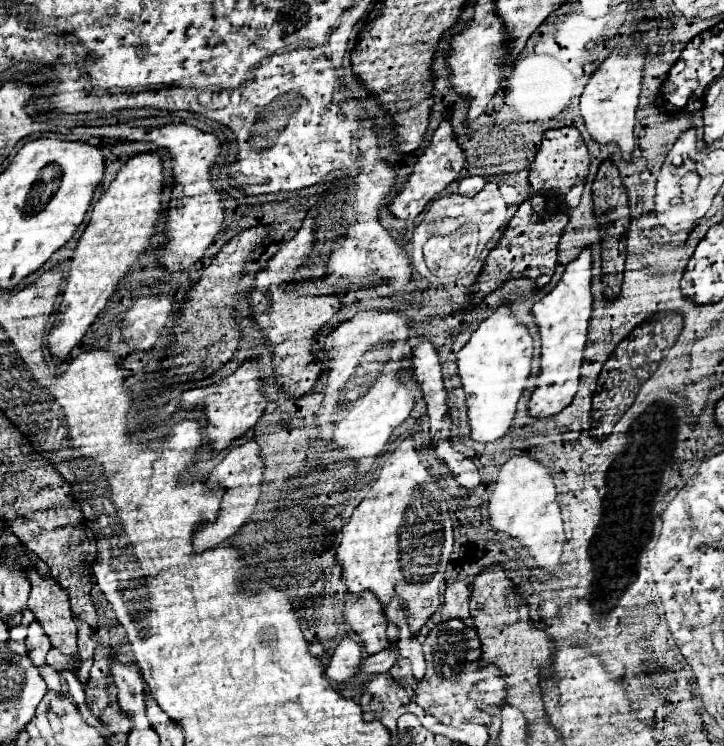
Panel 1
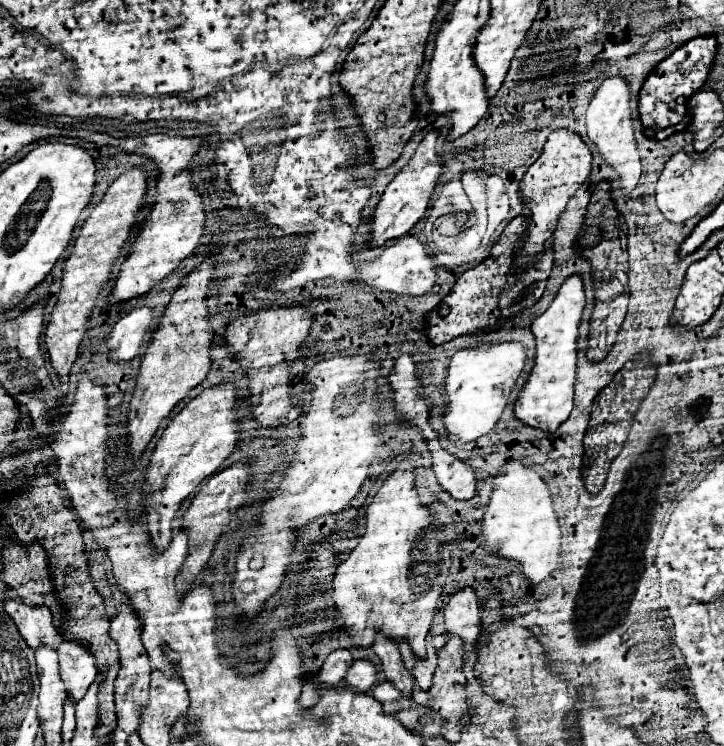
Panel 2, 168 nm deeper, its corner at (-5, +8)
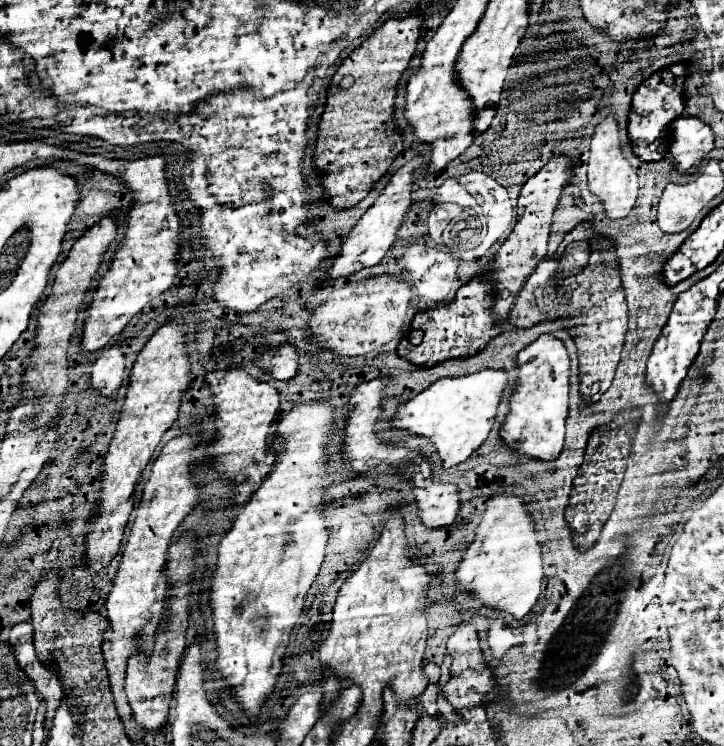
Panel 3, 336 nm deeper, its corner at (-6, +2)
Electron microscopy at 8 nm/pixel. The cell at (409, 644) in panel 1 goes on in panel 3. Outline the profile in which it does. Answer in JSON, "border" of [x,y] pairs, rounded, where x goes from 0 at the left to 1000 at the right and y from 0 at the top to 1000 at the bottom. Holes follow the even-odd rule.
{"border":[[[594,918],[586,932],[580,934],[580,953],[588,956],[588,958],[605,958],[605,950],[602,950],[602,934],[605,934],[605,921],[602,918]]]}

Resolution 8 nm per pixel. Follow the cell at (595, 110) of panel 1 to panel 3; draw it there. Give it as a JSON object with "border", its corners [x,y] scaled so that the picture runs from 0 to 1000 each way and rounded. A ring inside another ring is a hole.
{"border":[[[837,157],[820,176],[815,192],[815,213],[812,213],[812,253],[829,267],[834,275],[834,286],[843,294],[859,294],[876,277],[881,248],[878,248],[878,229],[870,224],[867,213],[859,208],[854,168],[845,157]]]}

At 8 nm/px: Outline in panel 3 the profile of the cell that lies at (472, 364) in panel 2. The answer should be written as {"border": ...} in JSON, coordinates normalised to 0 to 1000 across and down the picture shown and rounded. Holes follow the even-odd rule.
{"border":[[[669,495],[644,505],[608,508],[564,540],[555,540],[544,554],[539,572],[564,578],[566,583],[588,586],[597,594],[599,605],[608,610],[610,626],[622,629],[633,621],[641,621],[674,586],[699,513],[699,497],[682,495]]]}

